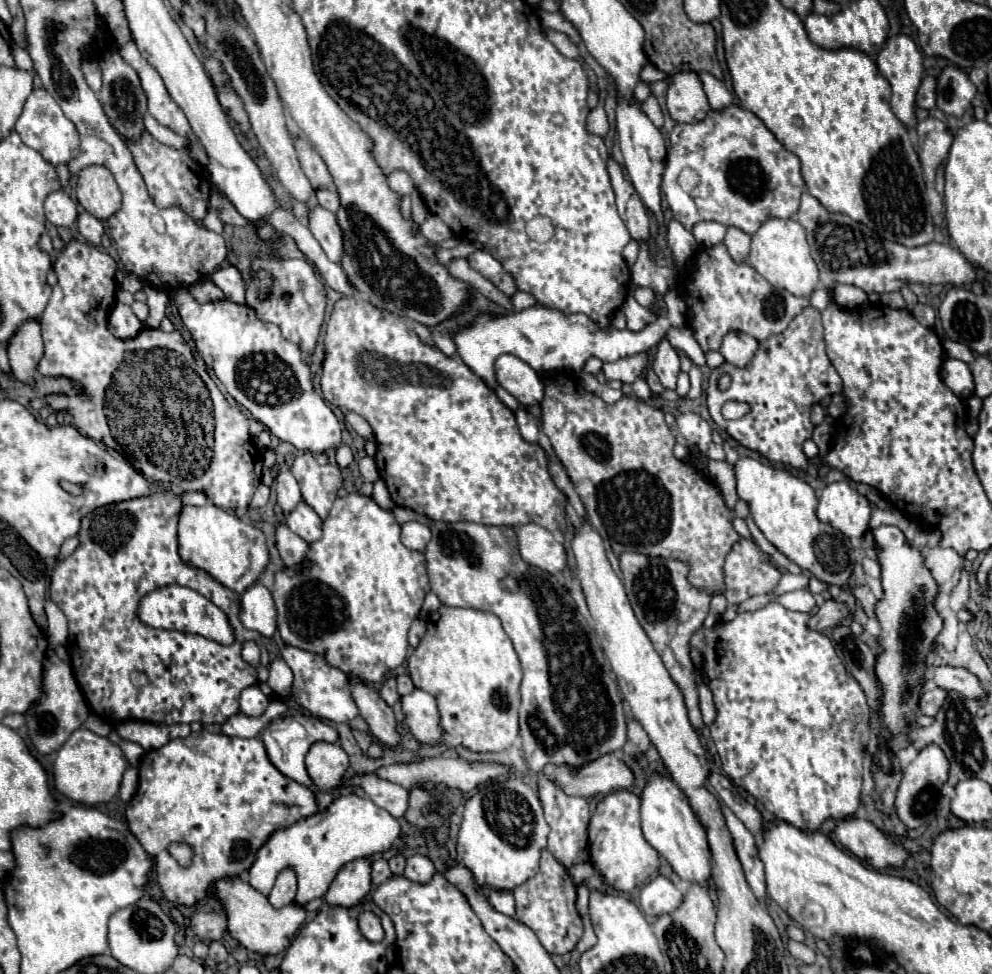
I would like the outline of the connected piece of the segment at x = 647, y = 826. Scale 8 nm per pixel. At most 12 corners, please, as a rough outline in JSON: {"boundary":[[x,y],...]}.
{"boundary":[[653,774],[645,840],[681,880],[711,878],[707,834],[683,790]]}

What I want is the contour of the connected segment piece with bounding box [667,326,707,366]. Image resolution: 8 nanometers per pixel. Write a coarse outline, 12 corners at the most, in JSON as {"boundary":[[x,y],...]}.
{"boundary":[[687,326],[671,328],[667,340],[693,360],[707,364],[703,350]]}

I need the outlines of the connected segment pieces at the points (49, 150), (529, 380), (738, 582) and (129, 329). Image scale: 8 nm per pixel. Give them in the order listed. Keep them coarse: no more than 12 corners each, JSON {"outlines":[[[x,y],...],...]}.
{"outlines":[[[43,88],[15,130],[53,166],[79,154],[79,134]],[[513,354],[495,360],[497,382],[523,406],[539,404],[543,378]],[[753,540],[725,558],[725,598],[771,594],[781,570]],[[115,302],[109,332],[127,340],[141,332],[131,306]]]}

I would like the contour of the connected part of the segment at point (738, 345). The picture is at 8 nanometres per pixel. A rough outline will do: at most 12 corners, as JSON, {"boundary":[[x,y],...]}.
{"boundary":[[729,332],[721,344],[725,360],[747,368],[759,348],[753,336]]}

